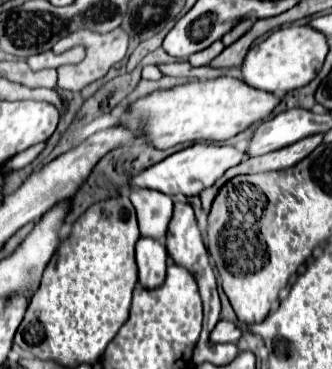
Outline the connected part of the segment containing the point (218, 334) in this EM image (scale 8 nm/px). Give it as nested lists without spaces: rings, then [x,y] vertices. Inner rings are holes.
[[[220,319],[218,325],[214,327],[214,331],[210,333],[210,341],[212,343],[236,343],[242,335],[242,329],[236,323],[224,321]]]

